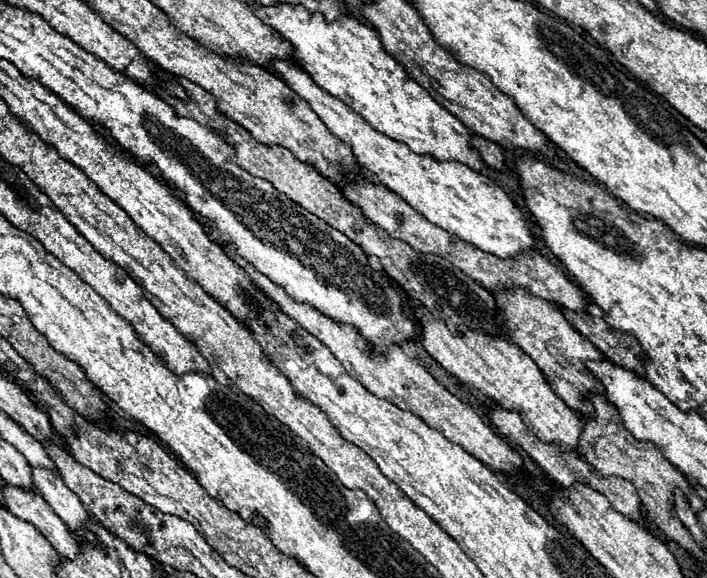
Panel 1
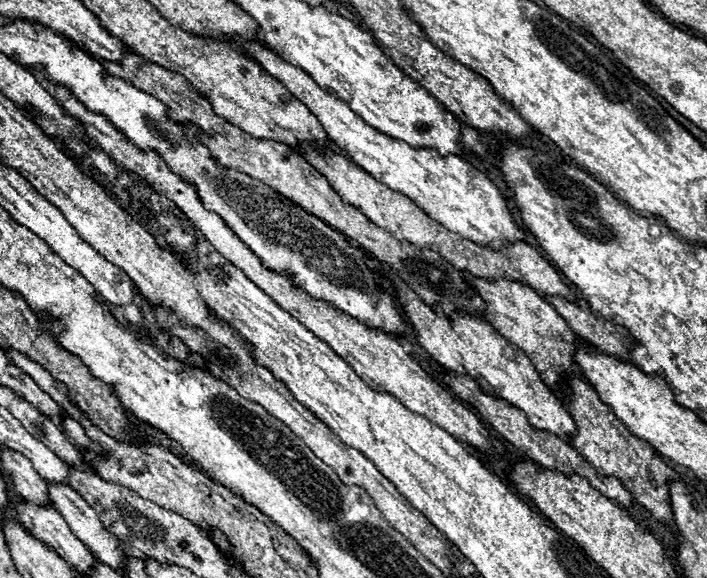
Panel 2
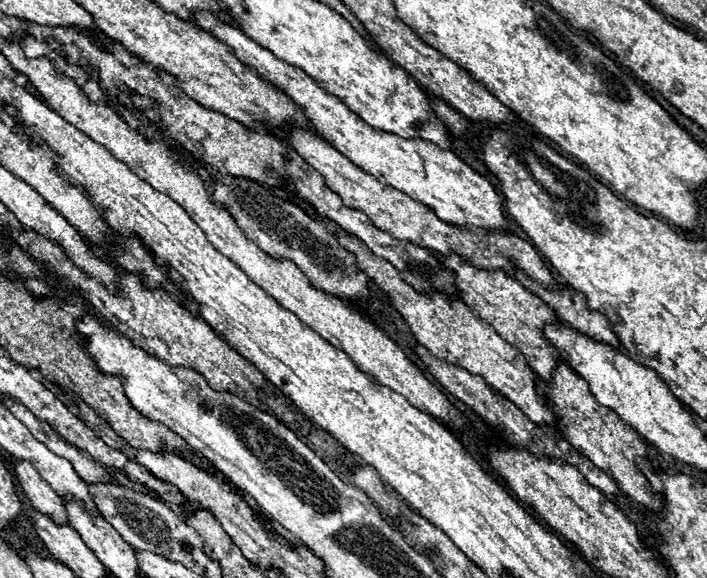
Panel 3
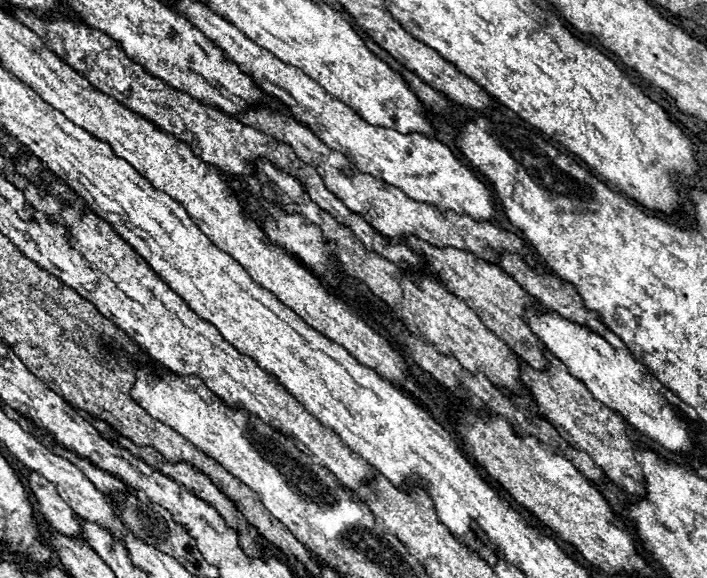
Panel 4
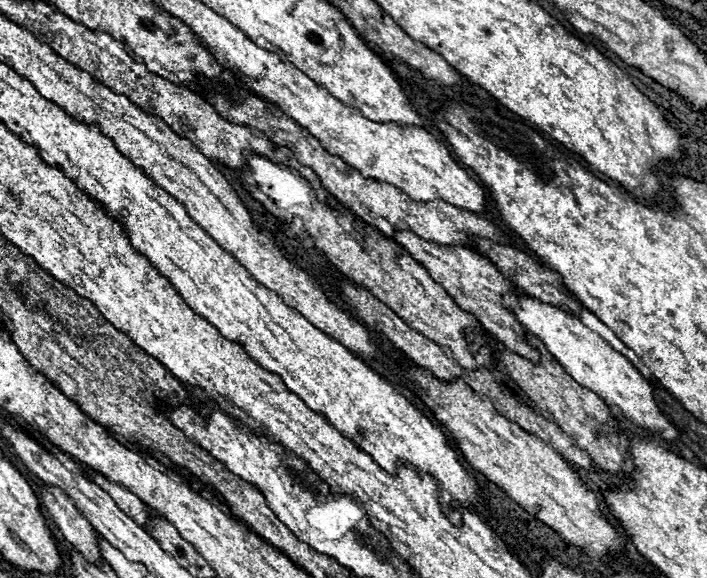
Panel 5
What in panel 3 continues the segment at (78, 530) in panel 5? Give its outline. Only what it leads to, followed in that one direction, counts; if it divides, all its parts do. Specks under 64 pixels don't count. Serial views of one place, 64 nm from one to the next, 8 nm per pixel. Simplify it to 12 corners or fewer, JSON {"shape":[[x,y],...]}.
{"shape":[[16,460],[18,484],[38,512],[70,526],[62,498],[30,462]]}

